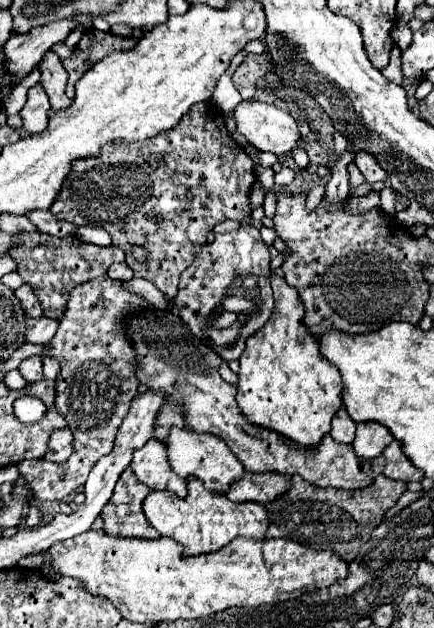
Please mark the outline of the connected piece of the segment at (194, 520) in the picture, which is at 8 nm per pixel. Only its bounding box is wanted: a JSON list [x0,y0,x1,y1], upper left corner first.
[144,479,266,555]

